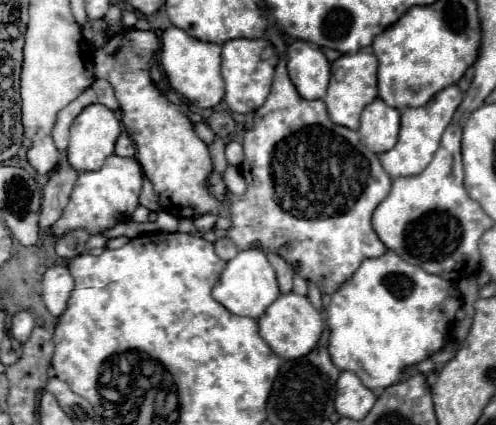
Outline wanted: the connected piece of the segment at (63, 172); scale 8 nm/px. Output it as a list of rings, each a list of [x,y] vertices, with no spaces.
[[[61,164],[55,172],[51,172],[51,178],[43,188],[39,228],[47,230],[59,220],[63,208],[67,206],[75,180],[77,180],[77,172],[69,164]]]

